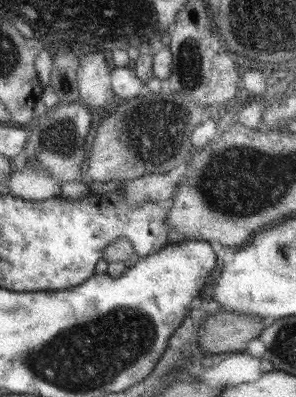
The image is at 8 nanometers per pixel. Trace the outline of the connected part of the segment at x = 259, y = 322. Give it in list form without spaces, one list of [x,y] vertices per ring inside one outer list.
[[[236,312],[212,313],[199,335],[198,347],[208,353],[244,351],[252,337],[258,337],[268,321],[256,316]]]

